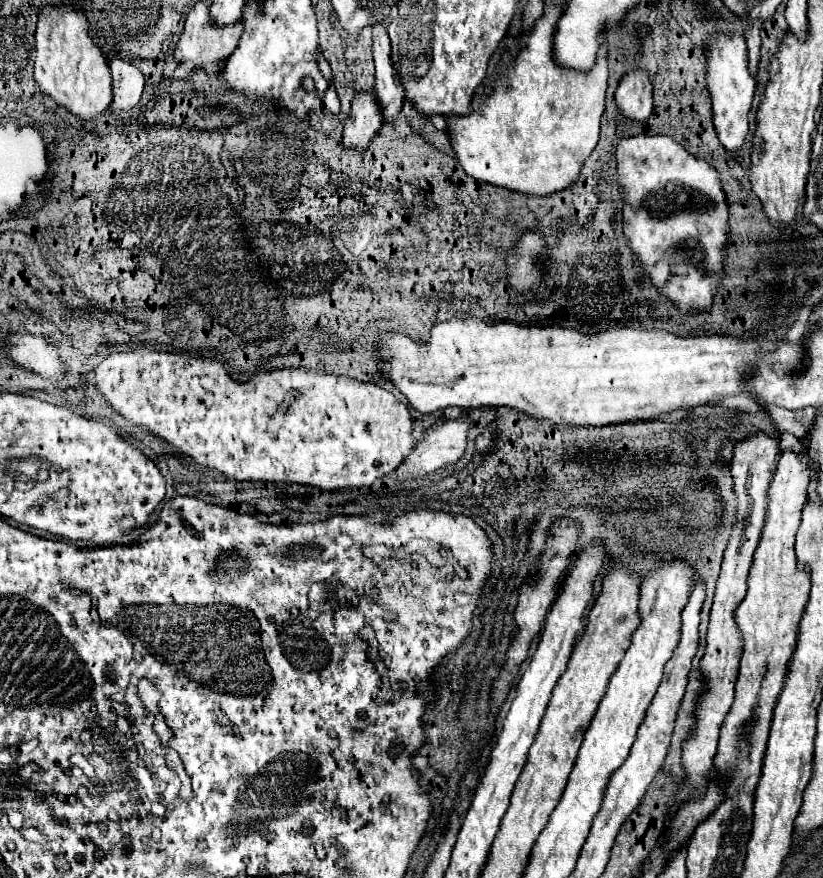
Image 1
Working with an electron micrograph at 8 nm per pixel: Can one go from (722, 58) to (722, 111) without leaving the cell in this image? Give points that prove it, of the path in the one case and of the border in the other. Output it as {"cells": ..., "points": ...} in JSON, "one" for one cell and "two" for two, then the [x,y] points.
{"cells":"one","points":[[725,84]]}

